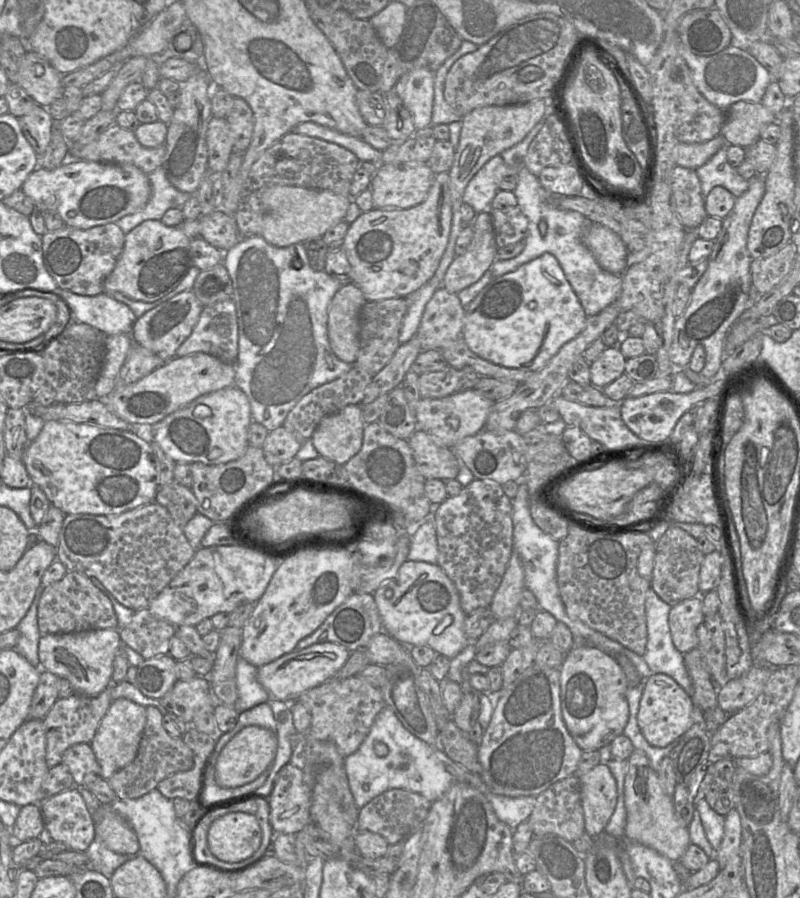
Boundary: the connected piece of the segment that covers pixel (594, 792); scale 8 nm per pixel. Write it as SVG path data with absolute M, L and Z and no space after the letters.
M605 763L578 775L585 832L590 836L602 833L617 803L617 785Z

